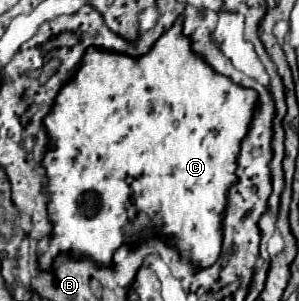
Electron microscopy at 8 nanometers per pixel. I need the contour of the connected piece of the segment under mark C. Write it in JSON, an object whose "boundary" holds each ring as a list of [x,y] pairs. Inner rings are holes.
{"boundary":[[[177,19],[177,23],[163,35],[159,37],[159,41],[151,47],[151,51],[139,59],[131,59],[127,55],[119,55],[119,53],[109,53],[109,51],[99,51],[99,49],[87,49],[81,69],[77,71],[77,75],[73,77],[71,83],[67,83],[57,99],[55,99],[55,107],[51,109],[51,113],[45,117],[45,129],[49,133],[51,143],[55,145],[53,151],[45,153],[43,165],[49,177],[49,217],[53,221],[53,231],[55,235],[49,239],[49,247],[45,253],[39,255],[39,265],[41,269],[49,269],[53,259],[59,255],[59,251],[65,253],[75,253],[75,255],[87,255],[97,263],[109,265],[113,259],[113,253],[117,247],[121,247],[123,243],[131,243],[131,239],[143,239],[151,233],[151,229],[159,229],[163,235],[175,235],[175,239],[171,239],[171,243],[177,245],[177,249],[181,251],[183,257],[189,257],[195,265],[199,267],[209,267],[217,261],[219,251],[221,251],[221,219],[223,219],[223,209],[227,205],[227,189],[237,181],[235,177],[235,159],[239,155],[239,143],[245,137],[251,117],[253,117],[253,109],[257,103],[257,91],[253,89],[245,89],[235,85],[229,77],[215,73],[201,57],[197,57],[191,47],[189,47],[189,39],[181,33],[181,19]]]}

